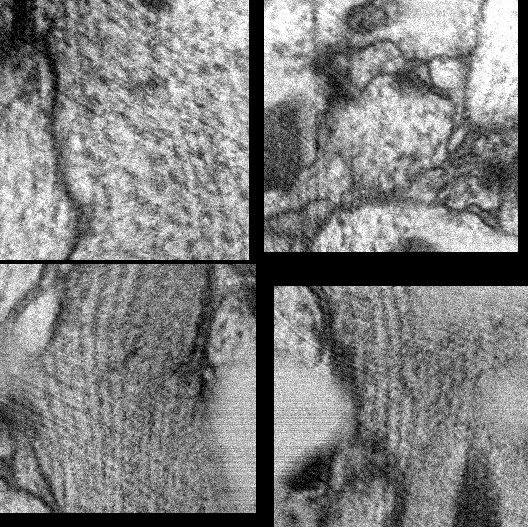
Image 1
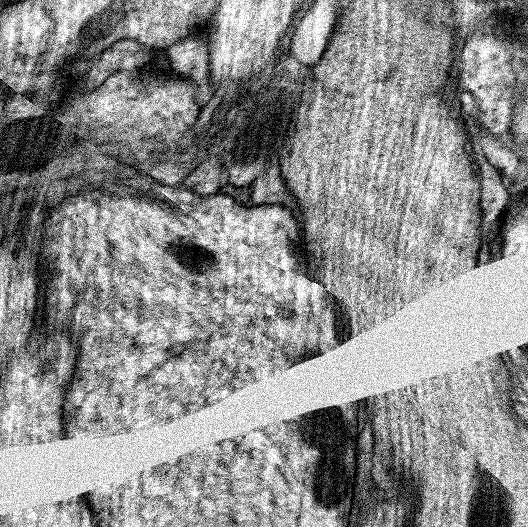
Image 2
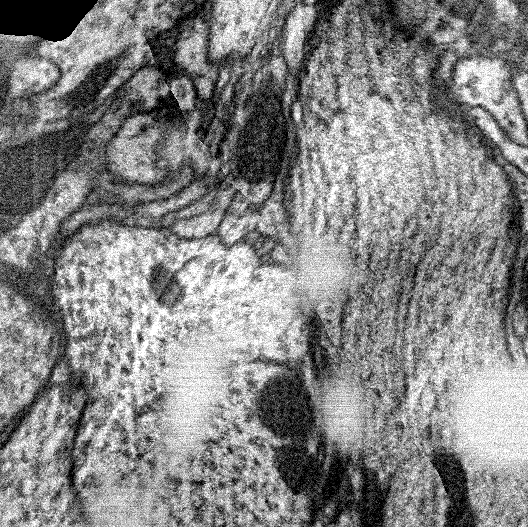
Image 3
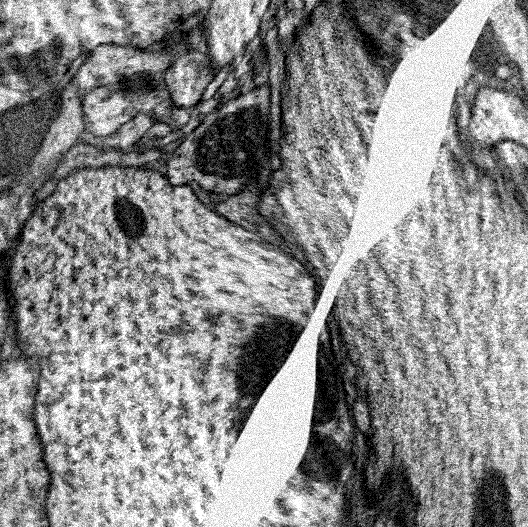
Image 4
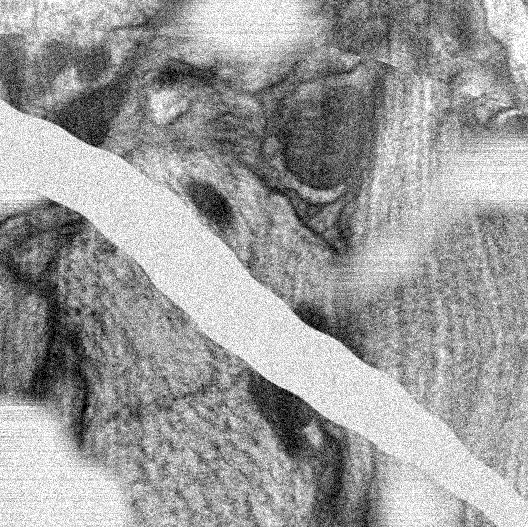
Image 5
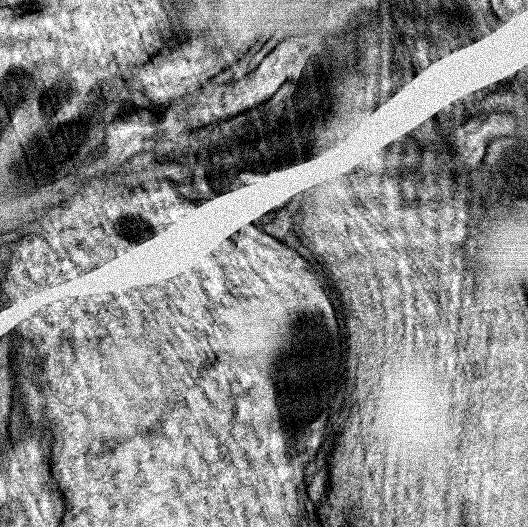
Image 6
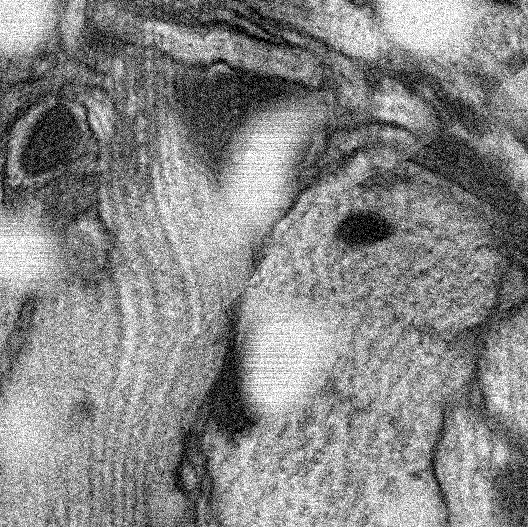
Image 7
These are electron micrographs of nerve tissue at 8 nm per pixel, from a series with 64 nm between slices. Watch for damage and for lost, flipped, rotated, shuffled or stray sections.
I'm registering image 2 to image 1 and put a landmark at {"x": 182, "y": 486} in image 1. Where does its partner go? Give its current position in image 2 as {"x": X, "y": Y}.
{"x": 442, "y": 196}

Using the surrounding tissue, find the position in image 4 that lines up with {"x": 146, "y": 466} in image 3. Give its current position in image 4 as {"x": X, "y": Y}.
{"x": 103, "y": 430}

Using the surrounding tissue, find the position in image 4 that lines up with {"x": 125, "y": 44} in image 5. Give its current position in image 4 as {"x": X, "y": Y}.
{"x": 72, "y": 52}

